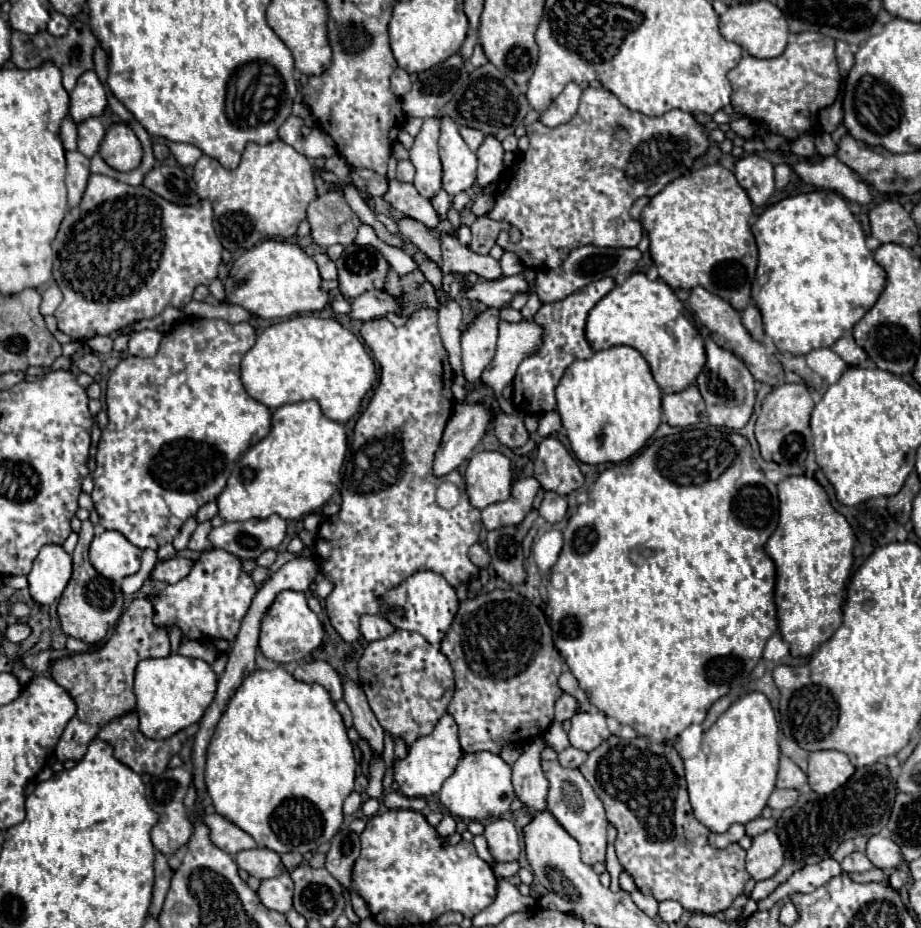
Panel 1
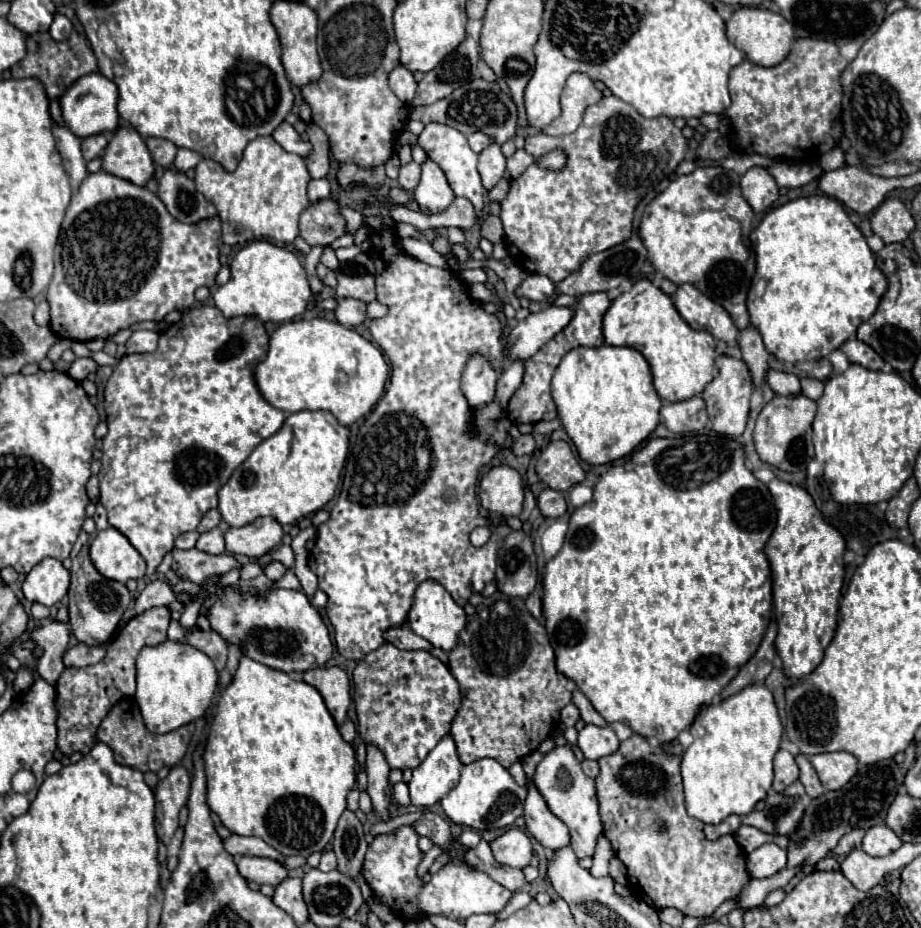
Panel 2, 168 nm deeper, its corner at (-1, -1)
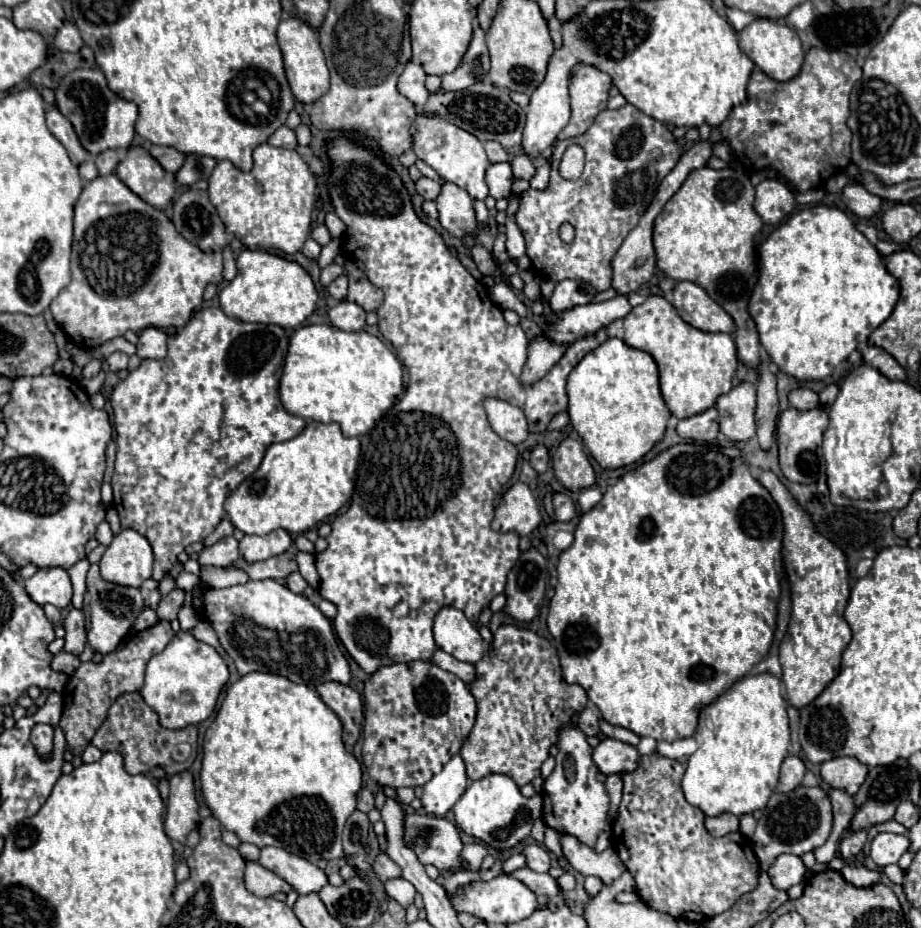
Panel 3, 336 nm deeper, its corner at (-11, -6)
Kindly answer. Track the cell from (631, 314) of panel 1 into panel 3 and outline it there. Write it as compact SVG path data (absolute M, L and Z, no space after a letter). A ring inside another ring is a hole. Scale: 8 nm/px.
M651 295L643 305L633 307L623 323L623 341L653 355L661 375L663 399L677 419L687 419L713 407L719 395L731 391L739 361L735 341L729 333L703 333L691 327L661 295Z

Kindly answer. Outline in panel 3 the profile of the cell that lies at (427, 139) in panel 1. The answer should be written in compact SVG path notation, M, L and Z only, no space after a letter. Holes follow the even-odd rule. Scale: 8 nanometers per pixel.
M443 183L441 195L437 197L437 209L441 225L459 239L473 235L479 227L471 195L453 183Z

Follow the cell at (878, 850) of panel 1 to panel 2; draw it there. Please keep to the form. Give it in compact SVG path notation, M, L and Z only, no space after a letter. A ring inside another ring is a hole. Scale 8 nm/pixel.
M873 826L863 838L863 850L869 856L887 856L897 848L901 848L901 842L897 834L887 826Z

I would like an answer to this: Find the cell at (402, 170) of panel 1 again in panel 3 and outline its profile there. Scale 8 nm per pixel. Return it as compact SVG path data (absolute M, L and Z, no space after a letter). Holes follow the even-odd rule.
M421 177L417 181L417 191L425 197L425 199L431 199L435 201L439 197L439 191L441 191L441 183L433 181L433 179L427 179L427 177Z

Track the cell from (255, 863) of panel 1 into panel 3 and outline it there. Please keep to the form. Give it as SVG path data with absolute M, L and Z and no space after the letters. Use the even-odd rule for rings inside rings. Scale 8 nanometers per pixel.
M247 861L245 885L257 897L271 897L279 891L283 891L283 893L291 891L289 883L285 883L279 875L275 875L273 871L269 871L269 869L261 867L259 863L253 863L253 861Z

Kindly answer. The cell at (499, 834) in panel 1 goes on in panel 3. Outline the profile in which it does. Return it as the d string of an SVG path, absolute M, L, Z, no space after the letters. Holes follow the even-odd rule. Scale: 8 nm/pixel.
M527 845L523 849L523 853L527 855L527 867L537 871L537 873L545 873L551 867L551 859L549 853L541 847L541 845Z

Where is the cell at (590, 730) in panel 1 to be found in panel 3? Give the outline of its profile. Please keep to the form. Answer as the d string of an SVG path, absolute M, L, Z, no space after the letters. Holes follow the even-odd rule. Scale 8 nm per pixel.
M607 737L595 747L593 761L603 775L631 773L639 767L639 751L627 743Z

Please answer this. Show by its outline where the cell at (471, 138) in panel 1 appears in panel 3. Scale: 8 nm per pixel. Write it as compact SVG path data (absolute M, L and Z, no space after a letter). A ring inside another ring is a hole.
M487 141L485 143L485 151L491 163L501 163L501 161L509 161L509 155L505 153L505 149L497 143L497 141Z

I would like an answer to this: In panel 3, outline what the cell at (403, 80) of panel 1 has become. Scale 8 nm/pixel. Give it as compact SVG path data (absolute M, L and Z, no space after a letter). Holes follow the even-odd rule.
M409 61L405 71L399 77L397 89L401 95L405 95L413 105L423 107L429 99L429 91L425 89L425 71L419 63Z

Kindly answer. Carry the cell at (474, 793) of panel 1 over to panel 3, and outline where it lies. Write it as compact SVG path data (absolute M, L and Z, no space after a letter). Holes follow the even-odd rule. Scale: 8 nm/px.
M487 775L467 787L467 791L455 803L453 813L461 831L497 851L509 851L529 837L535 819L539 819L543 813L543 801L539 793L531 799L523 797L519 787L507 775Z

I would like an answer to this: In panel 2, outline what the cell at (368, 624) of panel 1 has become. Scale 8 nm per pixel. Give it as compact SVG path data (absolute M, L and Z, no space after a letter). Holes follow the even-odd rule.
M399 626L387 628L387 630L383 632L383 638L385 638L385 642L395 644L395 646L401 648L401 650L417 650L417 648L431 650L437 658L441 658L443 662L447 662L447 652L443 652L443 650L435 650L427 640L419 638L417 634L413 634L407 626L401 626L401 628L399 628Z

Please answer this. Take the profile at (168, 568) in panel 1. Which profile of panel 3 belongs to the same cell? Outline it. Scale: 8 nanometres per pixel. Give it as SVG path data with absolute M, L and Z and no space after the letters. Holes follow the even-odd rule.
M287 551L259 563L247 563L245 559L239 559L237 563L233 563L233 567L245 569L251 579L283 579L297 571L297 561L295 555Z

